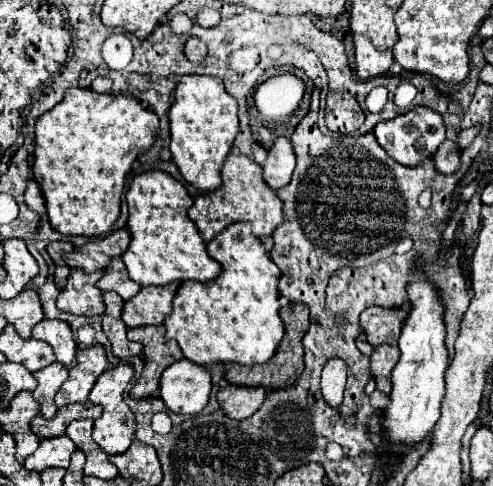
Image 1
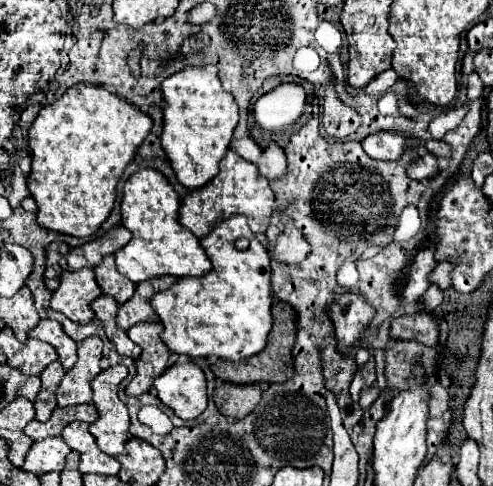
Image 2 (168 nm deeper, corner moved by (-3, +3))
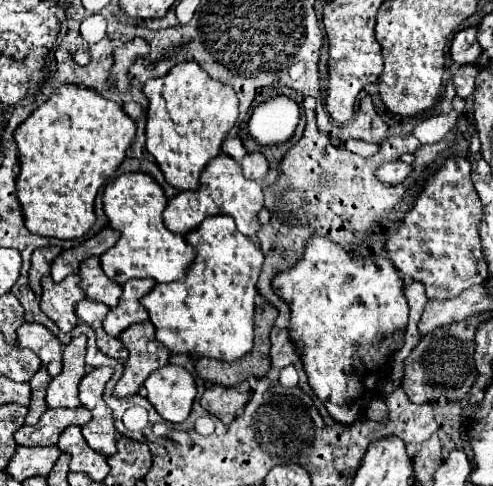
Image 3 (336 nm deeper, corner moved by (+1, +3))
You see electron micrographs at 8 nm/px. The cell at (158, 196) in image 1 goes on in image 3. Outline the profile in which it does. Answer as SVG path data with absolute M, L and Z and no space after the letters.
M124 173L110 181L104 189L104 213L112 229L120 231L120 239L102 257L100 265L108 279L114 283L126 283L134 277L150 277L158 283L176 281L184 275L188 265L194 261L194 249L184 237L174 235L162 223L162 211L166 197L160 185L146 173Z

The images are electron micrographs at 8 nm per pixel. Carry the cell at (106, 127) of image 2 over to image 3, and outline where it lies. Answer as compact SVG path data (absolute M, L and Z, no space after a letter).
M78 85L58 87L50 99L40 105L16 131L14 141L18 147L20 175L16 179L16 193L22 205L26 227L44 237L78 239L84 237L94 225L94 199L98 189L114 175L118 165L126 157L126 149L136 137L136 123L122 111L122 107L110 99L104 99L94 89Z

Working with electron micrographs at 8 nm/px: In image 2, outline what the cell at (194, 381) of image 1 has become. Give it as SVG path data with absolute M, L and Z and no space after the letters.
M192 361L172 365L154 381L154 387L160 401L180 419L196 419L208 405L206 375Z

